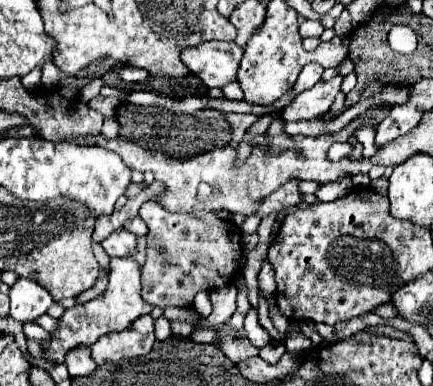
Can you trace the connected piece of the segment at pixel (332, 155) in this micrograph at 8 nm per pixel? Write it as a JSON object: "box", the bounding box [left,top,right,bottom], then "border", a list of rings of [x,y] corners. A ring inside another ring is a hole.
{"box":[328,145,352,163],"border":[[[332,145],[328,151],[328,159],[332,163],[338,163],[338,161],[346,159],[350,155],[350,151],[352,151],[352,145]]]}

